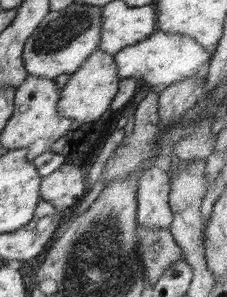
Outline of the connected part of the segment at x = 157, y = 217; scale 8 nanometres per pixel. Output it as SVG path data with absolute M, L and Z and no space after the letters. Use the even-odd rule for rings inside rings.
M156 166L141 173L137 185L138 225L170 229L173 218L169 206L170 178L170 173Z

